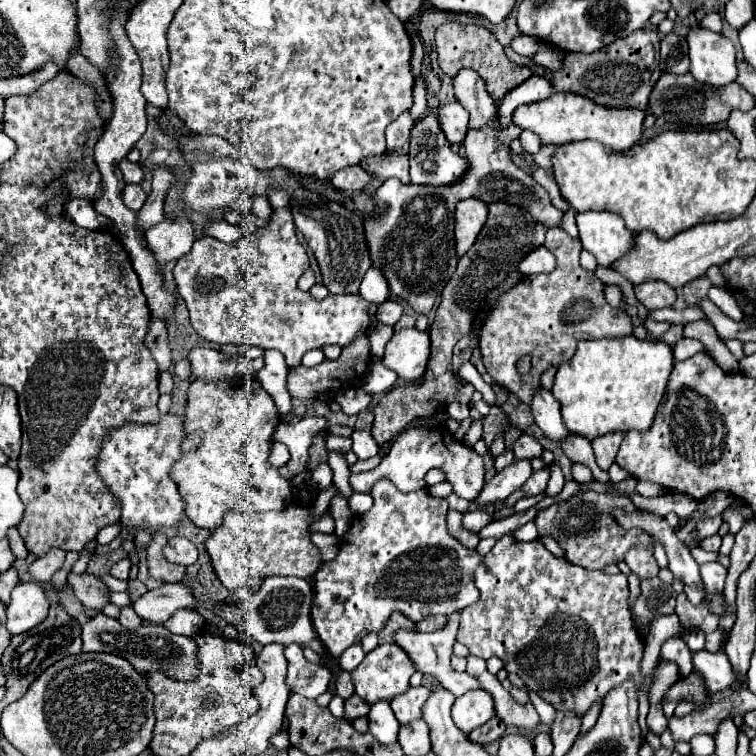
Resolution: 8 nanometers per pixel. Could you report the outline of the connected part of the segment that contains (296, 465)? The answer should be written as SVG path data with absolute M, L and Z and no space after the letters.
M318 416L302 418L296 424L284 424L284 422L278 424L274 440L286 444L292 454L292 460L286 464L288 470L292 470L294 474L300 474L306 470L308 446L312 444L314 434L318 434L324 428L324 424L326 424L326 420L318 418Z

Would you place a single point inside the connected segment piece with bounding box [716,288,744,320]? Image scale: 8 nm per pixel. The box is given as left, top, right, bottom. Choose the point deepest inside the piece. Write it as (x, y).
(725, 301)

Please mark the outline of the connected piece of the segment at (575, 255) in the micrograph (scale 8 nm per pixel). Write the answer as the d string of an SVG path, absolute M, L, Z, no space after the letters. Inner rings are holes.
M550 228L546 232L546 248L556 256L556 268L548 274L534 274L534 276L522 276L520 282L510 290L498 296L496 304L480 314L482 318L482 328L478 336L478 348L482 352L482 360L486 366L486 372L506 390L514 392L522 400L522 428L530 424L530 402L532 402L532 392L540 388L540 376L548 368L558 368L564 360L572 358L572 352L576 352L576 344L580 340L594 340L594 338L624 338L632 334L632 322L630 316L618 308L612 308L606 298L604 298L604 284L596 278L594 272L586 272L580 266L580 252L582 244L580 238L574 240L570 238L564 230L560 228ZM522 356L532 358L532 368L528 374L520 374L516 370L516 362Z

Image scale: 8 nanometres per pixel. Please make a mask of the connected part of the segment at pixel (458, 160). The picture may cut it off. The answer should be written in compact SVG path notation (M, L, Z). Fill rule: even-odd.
M432 108L428 114L414 124L412 128L412 140L410 140L410 182L420 184L420 186L448 186L456 184L464 178L468 172L468 160L462 158L460 154L450 150L450 144L446 136L440 132L438 126L438 110Z

